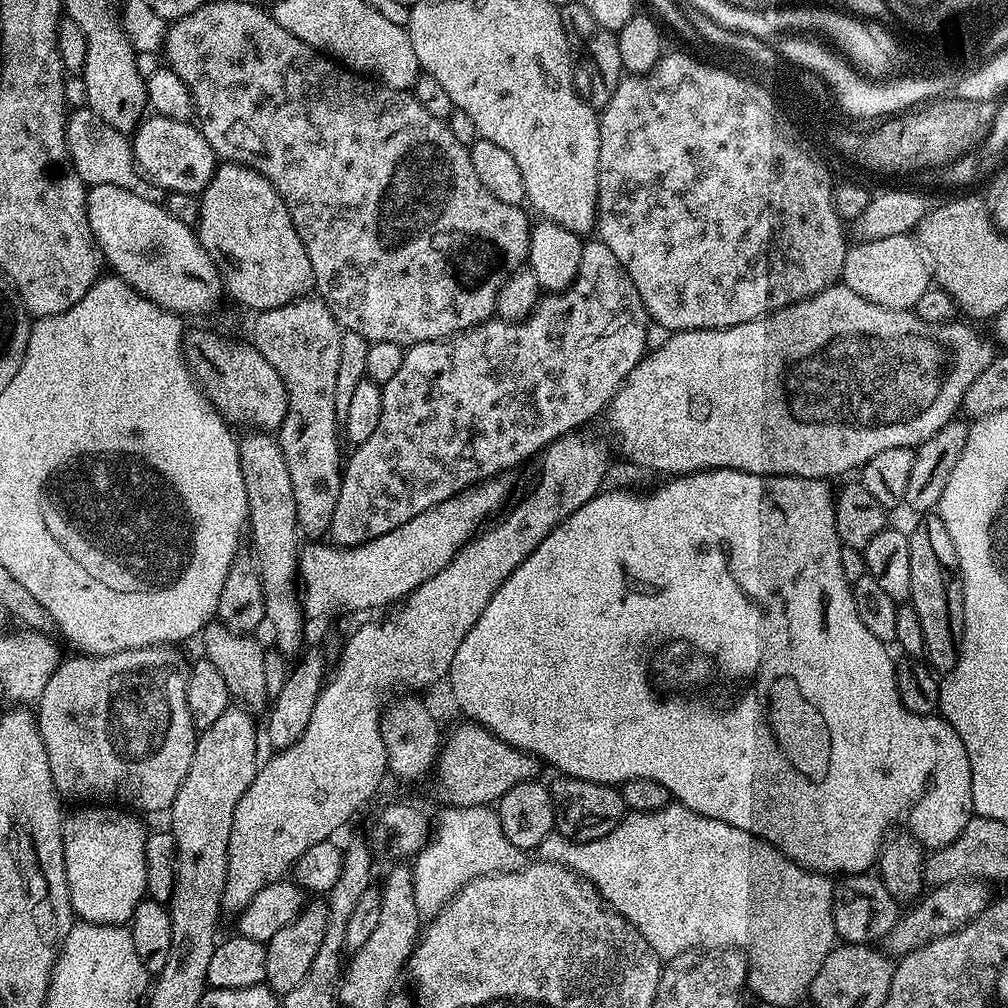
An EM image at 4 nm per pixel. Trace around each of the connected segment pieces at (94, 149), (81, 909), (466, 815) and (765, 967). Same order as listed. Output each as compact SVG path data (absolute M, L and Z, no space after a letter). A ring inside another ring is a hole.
M83 106L69 111L66 122L66 146L72 171L80 175L85 185L109 184L122 190L130 190L147 200L160 202L165 199L165 189L159 184L151 183L147 176L138 171L131 139L125 133L114 130L114 126L102 122L102 118L98 118L98 114L94 114L92 108Z
M84 806L81 812L64 821L64 865L73 913L86 924L124 926L131 921L141 900L145 899L146 842L148 832L140 825L141 817L116 806Z
M485 805L469 808L448 806L445 809L440 821L437 824L435 821L428 843L416 853L410 864L414 902L422 918L440 913L474 878L492 876L495 872L513 872L526 863L526 853L502 834L499 815L488 816L489 809Z
M669 802L666 807L659 808L653 812L629 811L623 822L617 828L610 830L597 840L582 842L567 840L559 832L553 830L538 849L539 859L545 864L560 864L564 868L576 872L582 878L586 878L600 892L601 898L611 906L619 916L626 922L630 922L650 942L650 946L661 961L668 961L678 954L690 951L707 950L710 948L738 948L748 958L748 979L746 981L749 989L753 988L757 992L759 999L775 1006L781 1004L792 1004L800 995L807 993L811 989L814 978L826 962L826 958L832 952L838 937L835 932L834 914L832 913L832 899L834 884L828 880L827 875L818 872L809 872L807 868L801 868L793 860L782 855L778 849L765 840L759 840L754 834L746 830L739 830L738 827L730 826L726 822L718 822L690 810L686 805L679 802Z

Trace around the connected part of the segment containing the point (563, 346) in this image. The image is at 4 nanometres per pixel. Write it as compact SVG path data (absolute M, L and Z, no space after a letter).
M599 238L589 239L582 250L582 262L574 282L564 292L549 292L541 295L536 309L525 320L501 320L493 318L482 324L475 324L465 332L457 332L455 336L446 336L443 340L427 340L421 344L413 344L405 351L402 366L390 382L386 382L380 389L382 394L382 419L378 421L374 435L366 438L366 442L355 445L351 449L352 457L347 457L342 468L340 478L340 493L338 506L334 506L332 527L330 529L331 543L341 548L353 548L355 544L364 544L368 540L378 538L414 518L414 514L422 514L422 510L430 510L438 502L446 502L451 496L457 496L465 488L490 480L504 474L507 468L523 462L527 456L535 457L553 444L560 436L583 429L587 420L607 409L608 403L624 383L624 379L631 374L634 366L638 366L640 359L649 351L646 346L646 330L650 323L648 312L644 309L642 298L634 286L634 282L620 267L618 258Z

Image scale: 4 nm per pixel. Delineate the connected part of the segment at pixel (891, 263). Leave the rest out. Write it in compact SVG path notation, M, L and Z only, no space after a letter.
M908 234L883 236L877 240L861 240L849 247L842 282L850 290L854 290L854 294L858 294L878 306L912 310L915 309L918 298L922 298L922 294L926 294L926 290L930 286L930 264L929 261L928 264L924 261L924 256L926 257L925 249Z

